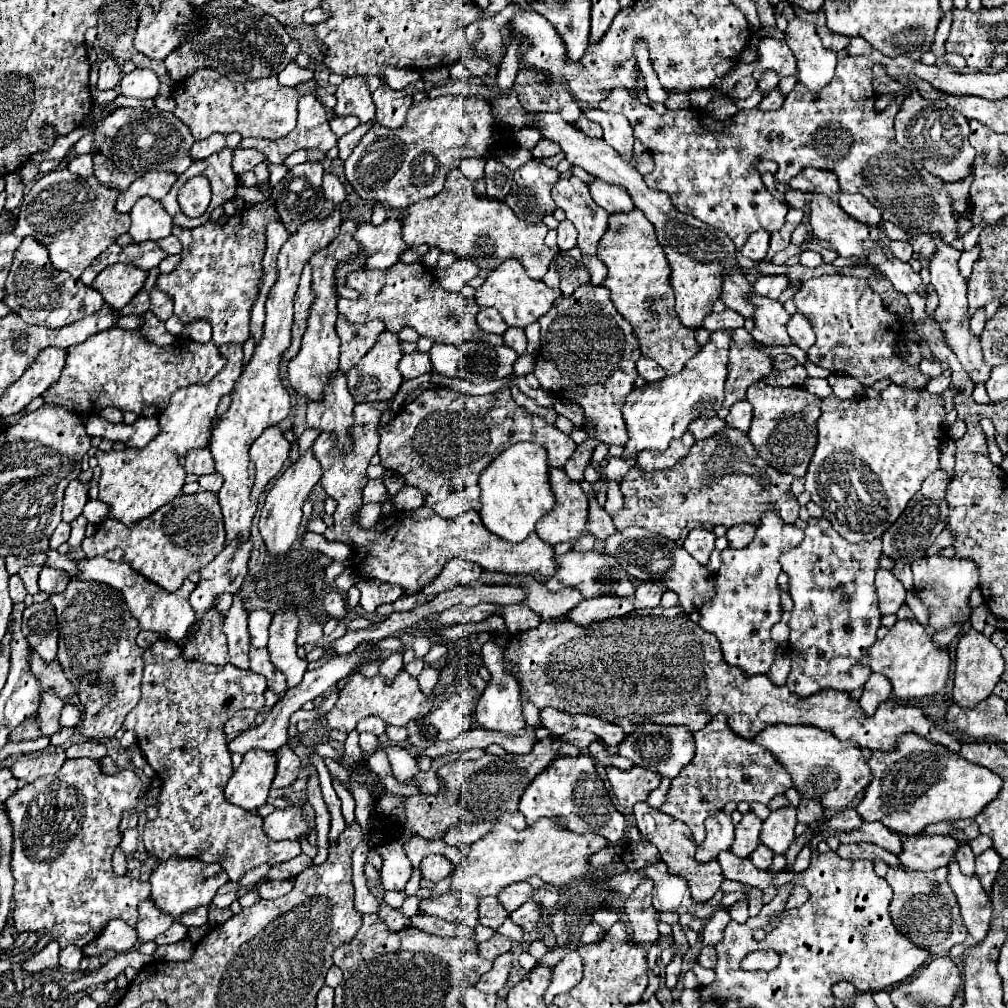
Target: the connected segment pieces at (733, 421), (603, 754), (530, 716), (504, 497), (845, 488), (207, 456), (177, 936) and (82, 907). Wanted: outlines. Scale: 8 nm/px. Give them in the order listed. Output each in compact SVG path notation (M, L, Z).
M743 398L743 400L739 400L739 402L735 402L735 404L731 406L729 416L725 418L725 422L727 422L729 426L733 426L733 428L739 428L739 430L747 432L747 430L749 430L749 424L751 424L751 416L753 416L753 408L751 408L751 404Z
M595 740L589 744L589 754L601 764L601 766L617 766L621 770L629 770L633 766L633 762L629 762L627 758L623 756L613 756L613 754L607 754L607 748L603 746L601 740Z
M521 690L521 706L523 706L523 714L525 714L525 720L529 726L537 728L541 726L541 720L539 720L539 710L525 698L525 692Z
M517 442L503 450L479 478L481 488L481 520L485 528L507 542L523 542L535 524L553 510L553 492L549 488L547 452L539 444Z
M895 384L887 386L879 400L839 400L835 394L823 398L821 416L817 420L817 450L805 474L805 490L843 538L849 542L879 538L899 518L923 480L939 470L941 422L945 414L941 396L929 394L927 390L903 390L903 386Z
M205 446L205 448L195 448L195 450L187 452L185 460L187 460L185 470L187 470L189 474L203 476L203 474L211 474L211 472L215 472L213 456L211 456L211 450L209 450L207 446Z
M173 922L173 926L171 926L165 934L161 934L159 938L155 938L155 944L157 944L157 946L163 946L163 944L175 944L175 942L183 940L185 936L187 936L187 928L185 928L183 924L179 924L179 922Z
M71 758L61 766L51 782L49 778L37 778L17 790L5 802L7 816L13 826L11 872L15 878L15 928L19 932L49 932L51 940L57 940L61 948L69 944L79 948L89 944L99 936L103 922L113 918L121 918L133 928L137 922L137 906L149 896L151 886L149 882L139 882L131 876L115 876L111 868L111 854L123 836L119 830L123 812L129 810L133 814L143 814L147 806L147 784L143 784L133 770L123 770L121 774L109 776L101 772L99 760L93 758Z

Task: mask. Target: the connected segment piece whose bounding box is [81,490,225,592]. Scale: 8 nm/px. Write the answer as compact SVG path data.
M199 490L195 494L179 494L155 514L141 520L139 526L123 526L117 520L99 524L93 536L85 538L81 548L87 558L105 556L115 562L127 562L135 572L149 578L167 592L175 592L191 572L207 566L225 544L223 516L217 494Z

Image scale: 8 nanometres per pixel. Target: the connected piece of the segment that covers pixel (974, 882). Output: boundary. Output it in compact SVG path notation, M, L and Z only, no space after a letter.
M953 860L949 864L949 886L953 888L959 908L961 908L961 918L975 942L983 942L991 928L991 918L993 918L993 908L991 908L991 898L983 890L981 882L977 876L963 876L959 870L959 864Z

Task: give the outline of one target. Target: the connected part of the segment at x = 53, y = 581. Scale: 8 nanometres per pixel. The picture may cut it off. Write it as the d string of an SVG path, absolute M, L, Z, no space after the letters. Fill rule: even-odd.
M43 566L41 574L39 574L39 588L41 588L41 592L57 594L57 592L63 592L67 584L69 584L69 576L63 574L63 570L55 570L55 568Z

